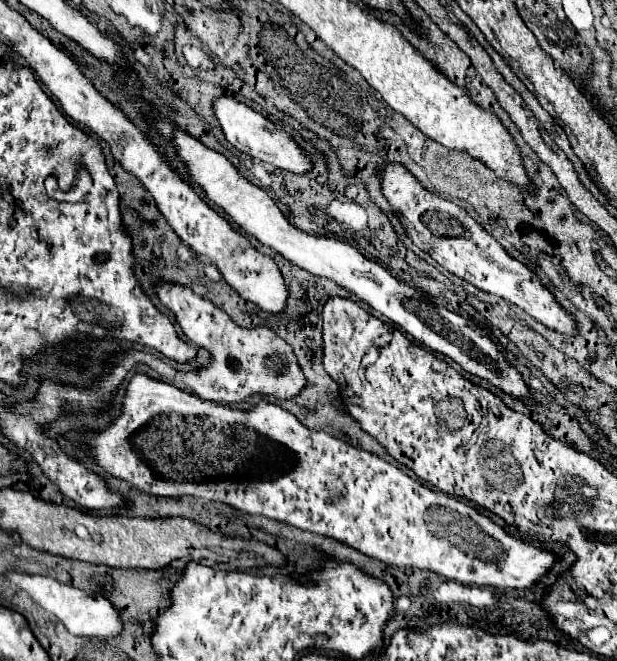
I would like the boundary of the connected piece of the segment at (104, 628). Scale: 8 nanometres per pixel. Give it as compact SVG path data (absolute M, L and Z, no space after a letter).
M7 572L5 576L17 588L25 590L37 606L55 614L73 636L89 636L89 638L91 636L101 636L101 638L107 638L107 636L115 636L117 632L121 632L121 620L117 616L117 610L113 610L113 604L103 596L87 596L83 590L61 584L61 582L57 582L55 578L49 578L49 576L33 576L33 574L23 574L23 572Z

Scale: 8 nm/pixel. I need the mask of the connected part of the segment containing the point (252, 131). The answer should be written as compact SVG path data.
M221 96L221 98L213 100L213 114L215 114L215 120L219 122L227 142L231 146L235 146L237 150L245 152L247 156L251 156L255 160L259 158L261 162L273 164L275 168L283 168L283 170L289 170L295 174L311 170L309 158L299 150L299 146L291 140L291 136L281 126L275 126L269 118L263 118L259 112L245 106L243 102Z

